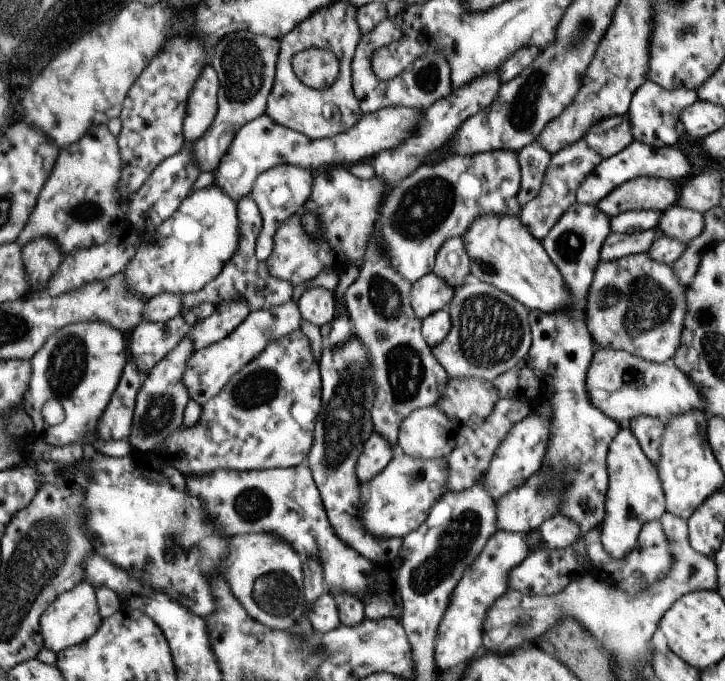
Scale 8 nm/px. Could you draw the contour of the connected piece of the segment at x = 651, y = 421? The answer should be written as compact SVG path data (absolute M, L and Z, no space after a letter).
M639 416L633 418L626 424L631 434L637 439L640 449L647 457L647 460L657 468L659 462L659 444L661 444L661 434L665 425L657 418Z

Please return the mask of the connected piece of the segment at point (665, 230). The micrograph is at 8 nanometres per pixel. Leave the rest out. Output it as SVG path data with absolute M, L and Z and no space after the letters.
M676 203L666 208L659 216L657 230L667 238L689 242L703 230L703 215L691 209L684 209Z

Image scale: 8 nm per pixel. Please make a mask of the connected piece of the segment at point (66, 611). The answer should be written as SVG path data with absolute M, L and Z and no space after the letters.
M83 580L71 590L56 596L40 614L38 623L43 647L57 653L64 648L81 644L97 630L101 621L93 587Z

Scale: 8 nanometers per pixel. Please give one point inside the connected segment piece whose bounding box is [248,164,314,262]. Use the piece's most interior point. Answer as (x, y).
(279, 193)

